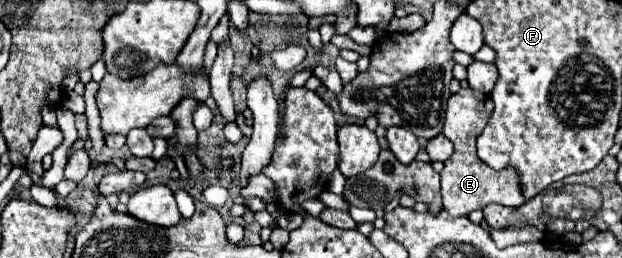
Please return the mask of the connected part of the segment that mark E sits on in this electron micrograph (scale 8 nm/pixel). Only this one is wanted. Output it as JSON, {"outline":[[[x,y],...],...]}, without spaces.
{"outline":[[[461,89],[459,93],[449,97],[443,135],[453,143],[455,151],[444,162],[444,168],[440,172],[440,183],[443,205],[451,215],[467,215],[475,209],[487,207],[489,203],[499,203],[505,207],[519,207],[525,203],[525,199],[521,197],[521,185],[517,185],[517,173],[513,173],[511,169],[497,173],[477,157],[475,139],[487,125],[491,111],[493,101],[485,93],[477,93],[473,89]]]}

